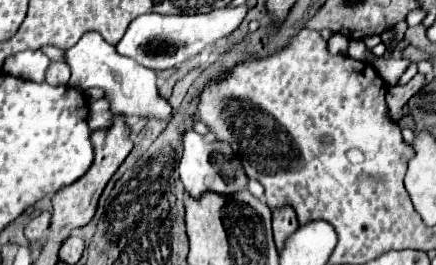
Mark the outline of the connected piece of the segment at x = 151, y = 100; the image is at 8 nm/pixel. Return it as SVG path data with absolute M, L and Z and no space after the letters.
M99 33L83 35L67 53L65 61L71 67L71 85L77 89L99 87L105 91L105 99L109 101L109 109L113 113L121 113L125 117L135 119L157 119L169 121L173 117L173 107L165 97L159 95L155 71L141 67L133 59L127 59L115 51Z

